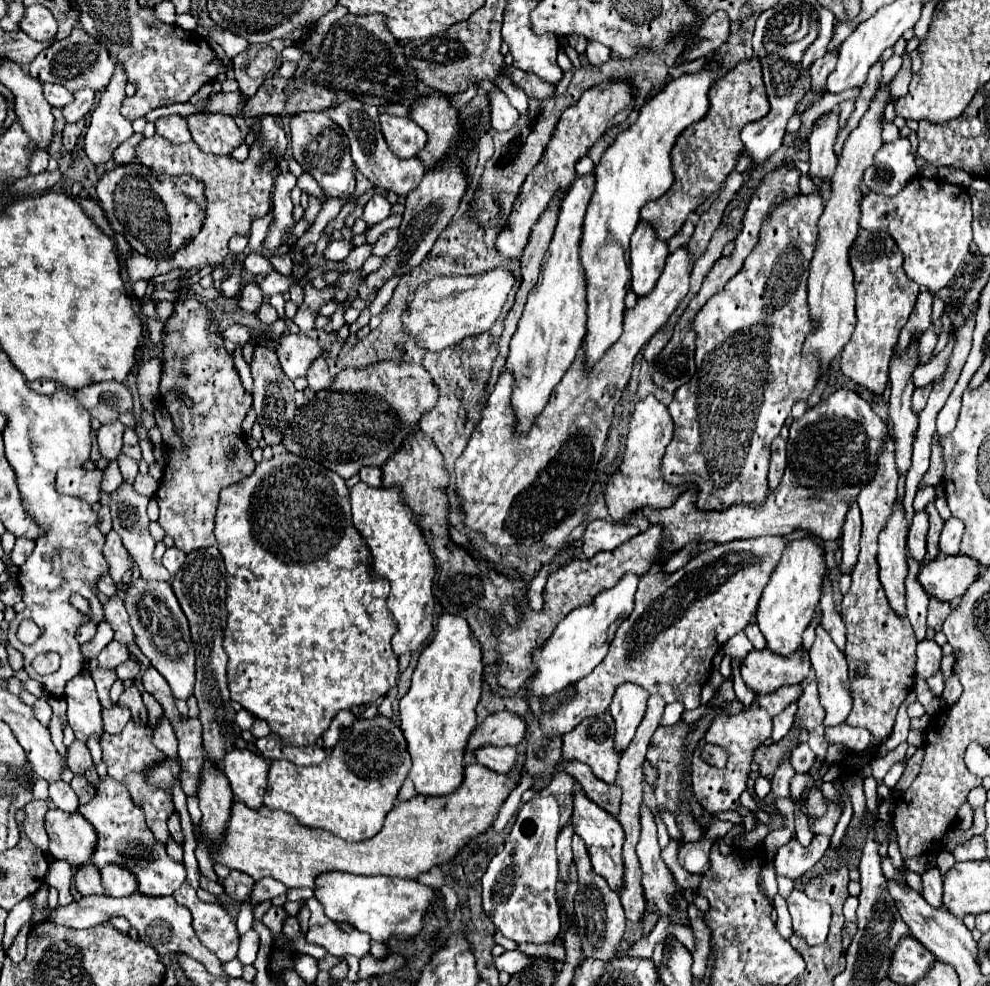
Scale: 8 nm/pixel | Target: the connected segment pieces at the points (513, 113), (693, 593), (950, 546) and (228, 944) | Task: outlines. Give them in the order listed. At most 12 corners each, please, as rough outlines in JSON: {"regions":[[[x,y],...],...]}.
{"regions":[[[498,89],[490,91],[490,125],[510,129],[520,117]],[[782,537],[642,575],[604,661],[542,733],[618,685],[696,709],[712,657],[756,615]],[[956,517],[944,523],[940,553],[960,553],[962,521]],[[184,883],[176,903],[190,909],[198,939],[222,961],[238,951],[228,911],[202,903]]]}

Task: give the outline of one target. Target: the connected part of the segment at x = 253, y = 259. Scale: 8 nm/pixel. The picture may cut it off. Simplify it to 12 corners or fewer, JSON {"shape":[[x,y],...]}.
{"shape":[[250,251],[244,259],[244,269],[252,275],[268,275],[272,263],[260,253]]}

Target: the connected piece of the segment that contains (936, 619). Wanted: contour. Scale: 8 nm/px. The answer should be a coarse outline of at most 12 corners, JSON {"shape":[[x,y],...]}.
{"shape":[[932,599],[928,627],[934,629],[950,615],[950,603]]}

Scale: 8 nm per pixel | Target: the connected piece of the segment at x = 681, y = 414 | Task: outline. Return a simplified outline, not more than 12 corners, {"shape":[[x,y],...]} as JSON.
{"shape":[[824,199],[776,207],[692,321],[660,475],[698,509],[766,499],[820,377],[808,265]]}

